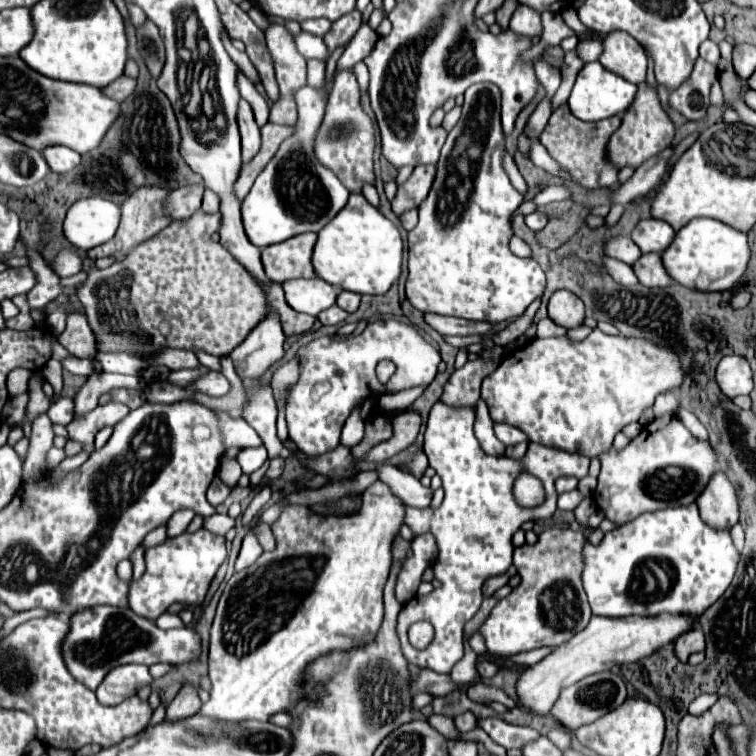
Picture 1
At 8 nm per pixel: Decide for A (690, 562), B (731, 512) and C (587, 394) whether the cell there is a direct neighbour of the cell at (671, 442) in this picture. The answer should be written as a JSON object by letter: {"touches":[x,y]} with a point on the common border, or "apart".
{"A":{"touches":[656,509]},"B":{"touches":[705,485]},"C":{"touches":[604,451]}}

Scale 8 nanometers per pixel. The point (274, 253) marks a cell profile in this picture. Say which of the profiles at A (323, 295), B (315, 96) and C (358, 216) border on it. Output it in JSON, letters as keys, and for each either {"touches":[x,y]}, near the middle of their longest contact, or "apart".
{"A":{"touches":[299,278]},"B":{"touches":[288,238]},"C":{"touches":[312,256]}}

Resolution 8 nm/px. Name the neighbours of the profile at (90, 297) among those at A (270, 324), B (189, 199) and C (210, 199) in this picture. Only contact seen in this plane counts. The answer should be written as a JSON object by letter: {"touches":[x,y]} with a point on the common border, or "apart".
{"A":{"touches":[258,322]},"B":{"touches":[186,219]},"C":{"touches":[209,212]}}

